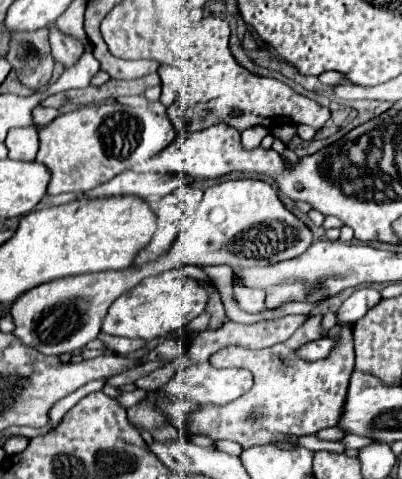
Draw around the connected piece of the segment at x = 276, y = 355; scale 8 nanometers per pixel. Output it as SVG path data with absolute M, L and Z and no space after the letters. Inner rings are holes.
M321 314L305 320L289 338L291 348L287 344L289 340L285 340L263 350L227 346L213 354L209 361L214 367L245 368L253 374L255 384L245 396L227 406L207 406L199 408L199 412L193 412L189 416L189 432L205 434L211 440L233 440L243 450L247 450L257 444L284 441L289 435L312 435L322 429L337 426L343 414L343 404L347 400L349 378L355 368L355 352L351 346L351 336L347 334L349 330L343 330L341 346L333 350L325 360L305 362L295 354L295 350L303 344L327 336L327 330L321 328L321 320ZM287 406L293 406L293 412L287 412Z

